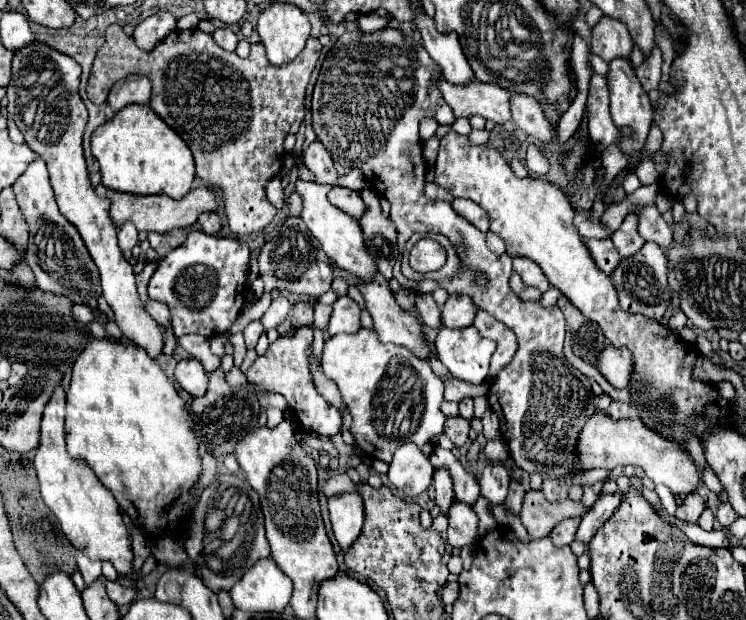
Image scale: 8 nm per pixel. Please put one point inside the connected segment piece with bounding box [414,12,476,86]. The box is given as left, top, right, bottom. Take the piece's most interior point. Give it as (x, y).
(446, 51)

